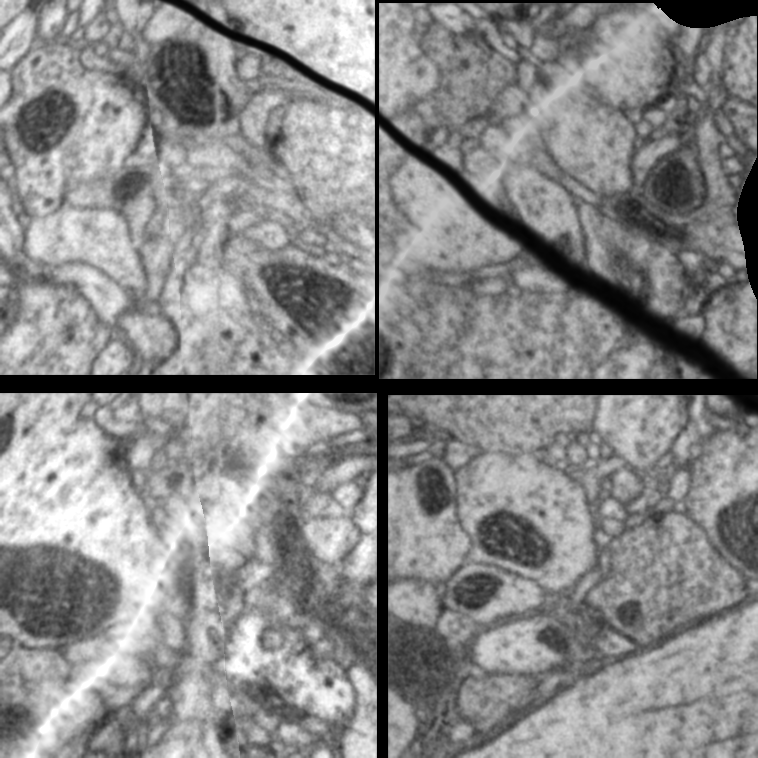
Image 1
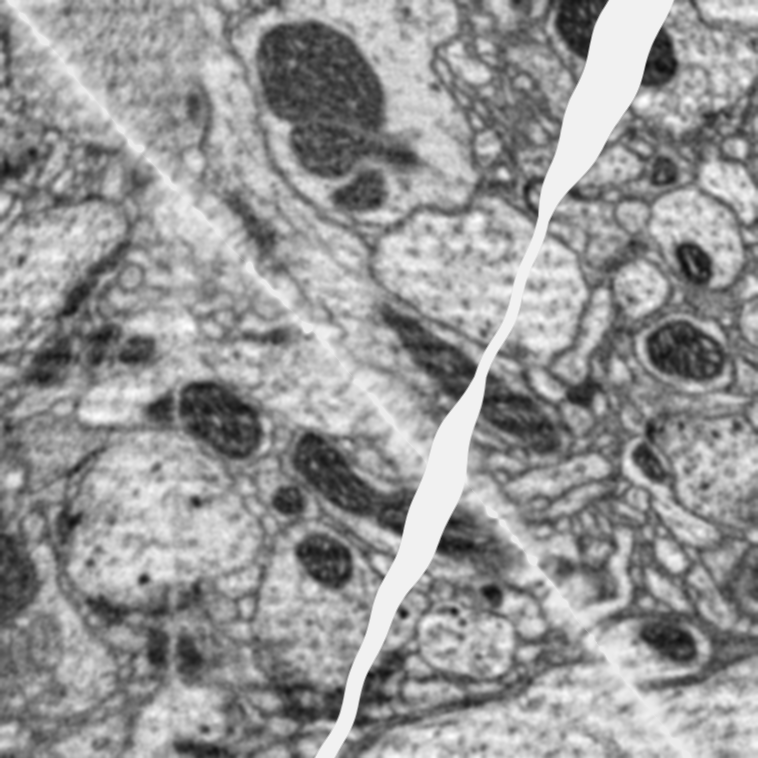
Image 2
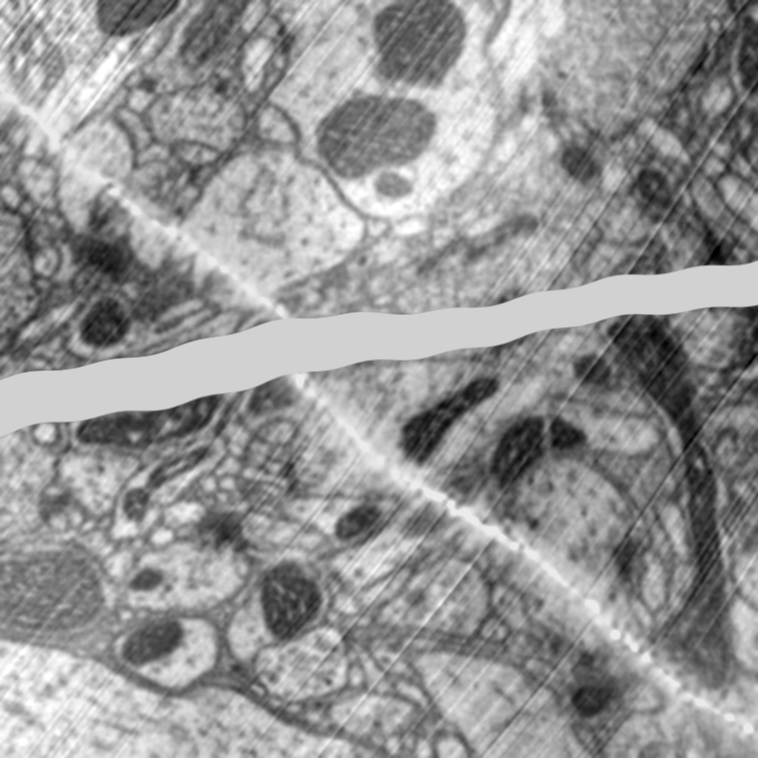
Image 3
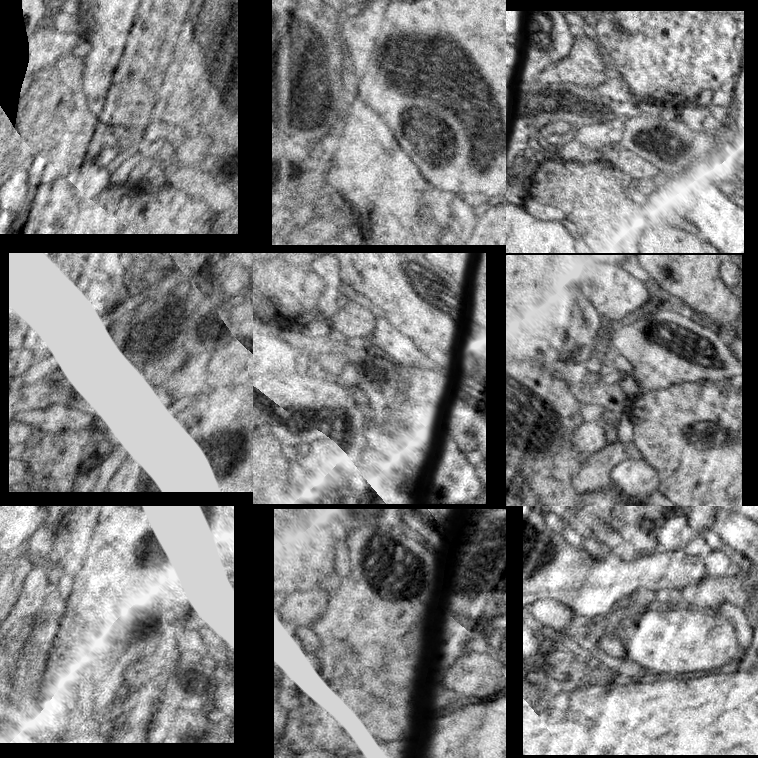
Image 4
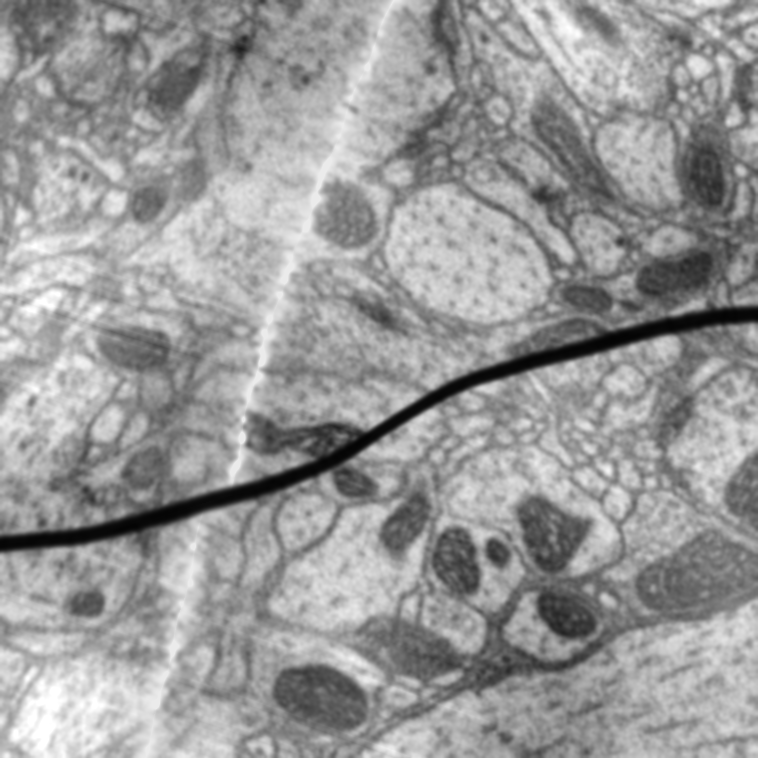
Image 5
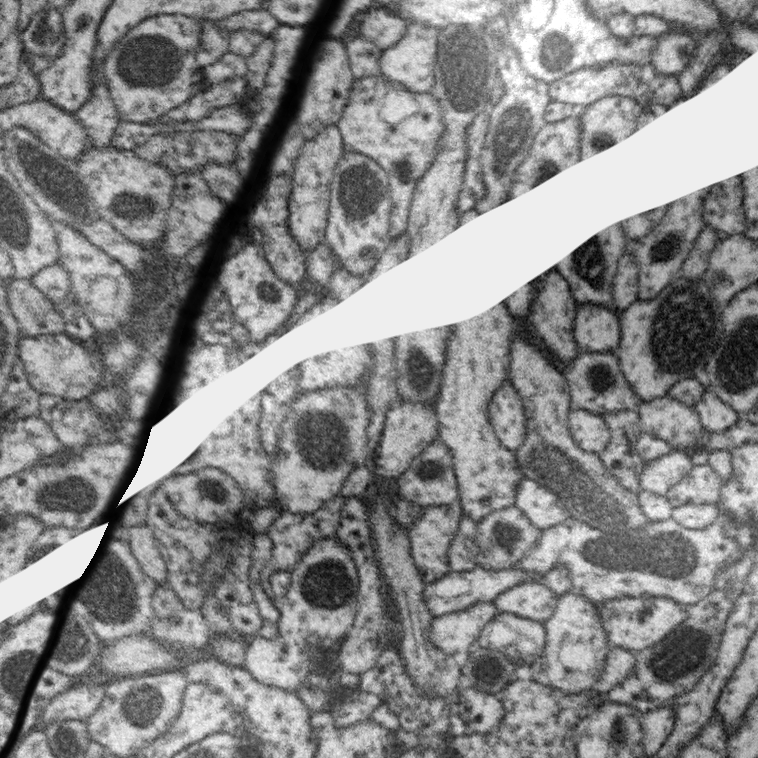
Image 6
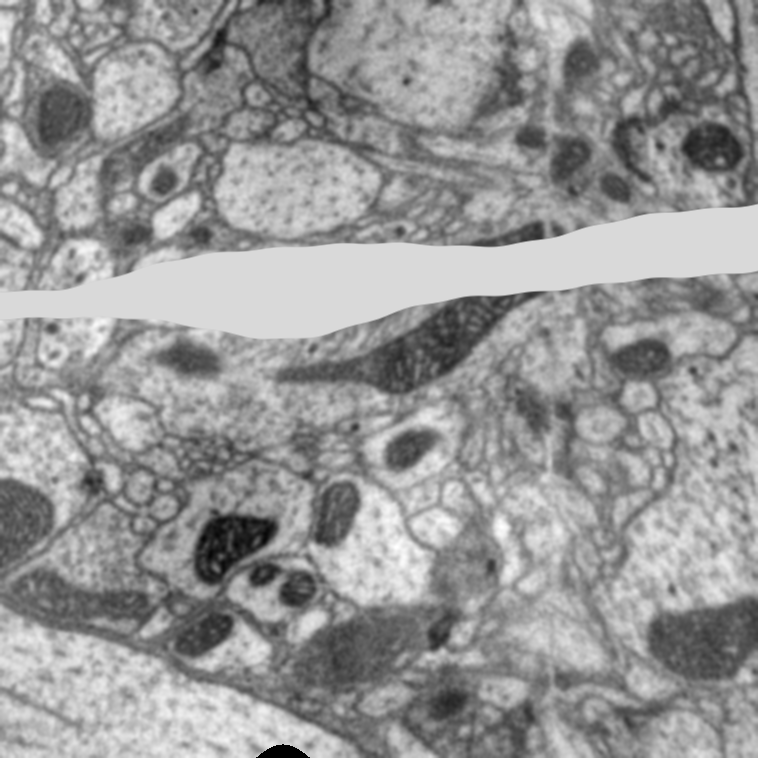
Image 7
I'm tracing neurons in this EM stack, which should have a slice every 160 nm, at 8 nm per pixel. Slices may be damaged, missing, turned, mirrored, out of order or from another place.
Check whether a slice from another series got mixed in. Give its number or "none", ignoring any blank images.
6

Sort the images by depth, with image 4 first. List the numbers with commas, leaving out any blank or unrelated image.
4, 2, 3, 5, 7, 1

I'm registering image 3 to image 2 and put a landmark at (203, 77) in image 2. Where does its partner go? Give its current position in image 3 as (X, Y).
(518, 51)

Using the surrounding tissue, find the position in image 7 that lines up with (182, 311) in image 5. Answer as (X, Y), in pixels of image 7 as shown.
(586, 333)

